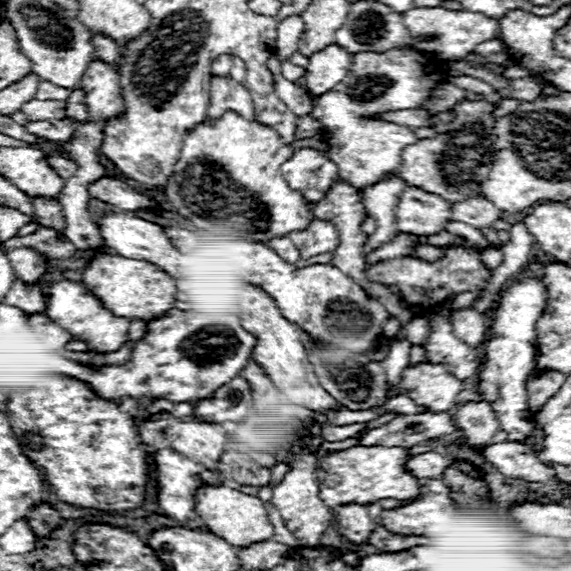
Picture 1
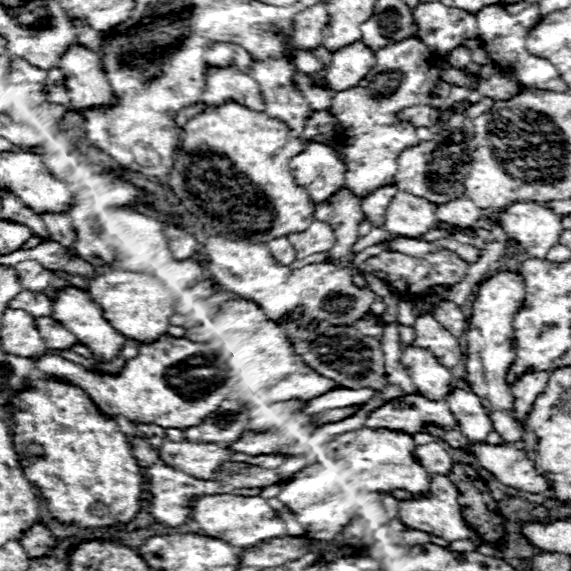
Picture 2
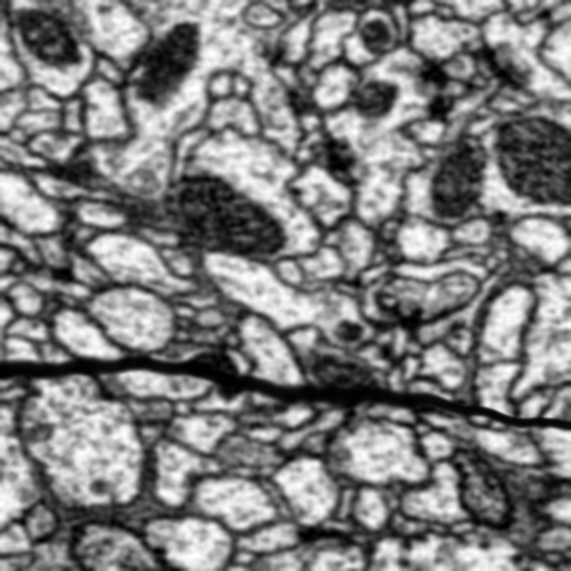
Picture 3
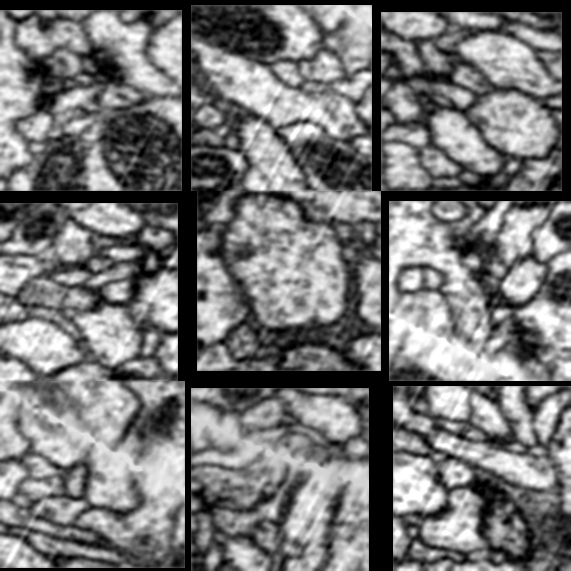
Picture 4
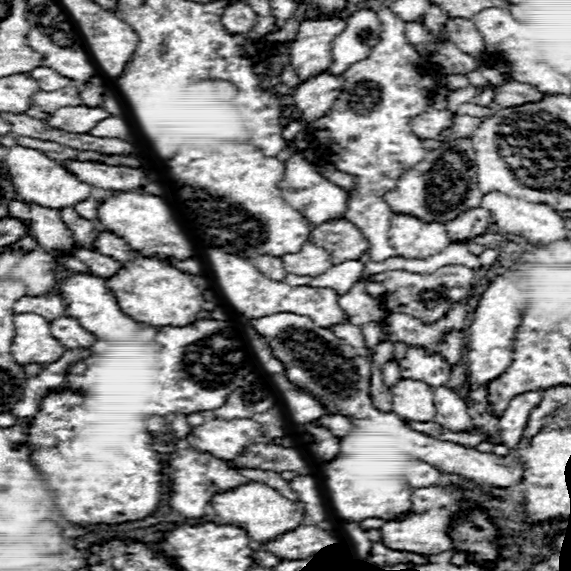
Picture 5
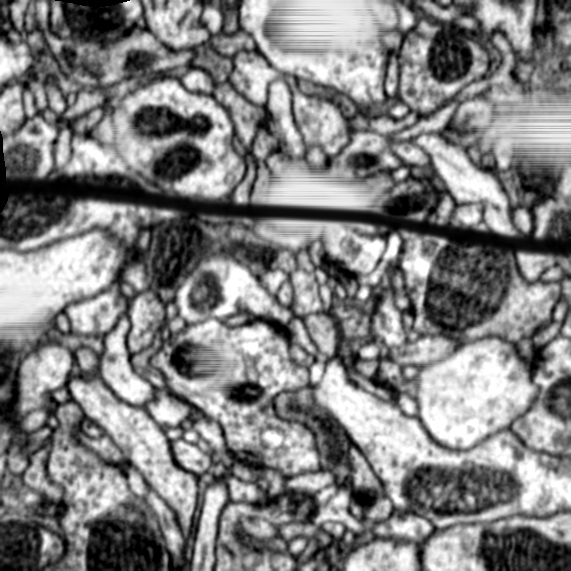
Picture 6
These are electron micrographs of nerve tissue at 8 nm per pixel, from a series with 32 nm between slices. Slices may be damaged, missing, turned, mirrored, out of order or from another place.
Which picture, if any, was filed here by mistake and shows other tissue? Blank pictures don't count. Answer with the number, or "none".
6

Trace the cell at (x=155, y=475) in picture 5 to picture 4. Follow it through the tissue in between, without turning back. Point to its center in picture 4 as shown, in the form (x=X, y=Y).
(x=293, y=269)

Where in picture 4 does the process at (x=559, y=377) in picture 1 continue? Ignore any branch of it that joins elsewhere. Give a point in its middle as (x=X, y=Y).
(x=546, y=418)

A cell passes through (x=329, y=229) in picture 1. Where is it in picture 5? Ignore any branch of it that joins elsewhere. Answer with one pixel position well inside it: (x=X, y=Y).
(x=312, y=261)

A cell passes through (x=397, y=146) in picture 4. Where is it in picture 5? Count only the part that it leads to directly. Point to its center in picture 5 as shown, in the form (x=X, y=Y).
(x=33, y=344)

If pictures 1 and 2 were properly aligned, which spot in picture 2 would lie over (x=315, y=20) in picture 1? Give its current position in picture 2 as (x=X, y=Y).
(x=342, y=13)

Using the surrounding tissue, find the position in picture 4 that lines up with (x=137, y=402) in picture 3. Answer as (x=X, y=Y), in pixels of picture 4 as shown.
(x=339, y=221)

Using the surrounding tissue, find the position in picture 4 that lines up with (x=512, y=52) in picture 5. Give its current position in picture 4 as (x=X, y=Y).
(x=120, y=55)

